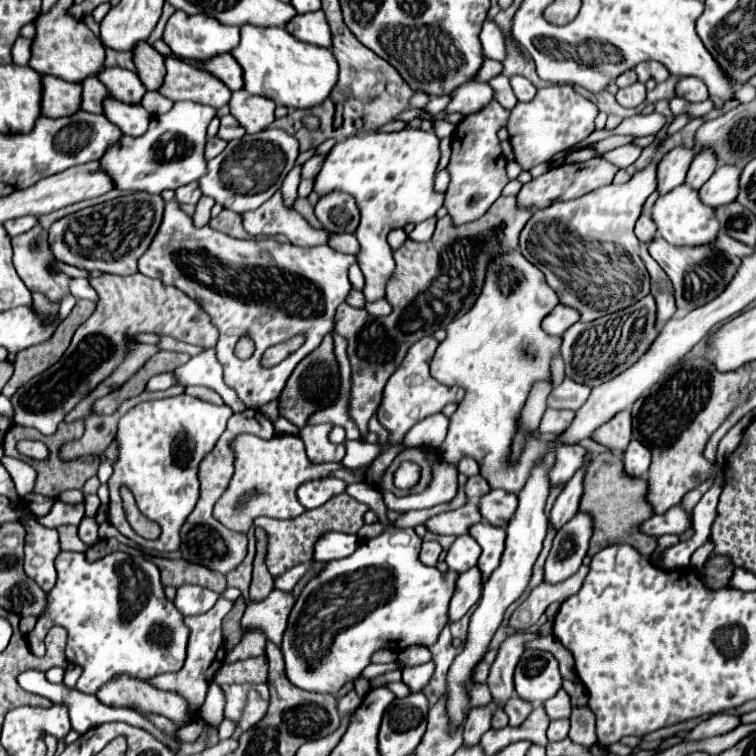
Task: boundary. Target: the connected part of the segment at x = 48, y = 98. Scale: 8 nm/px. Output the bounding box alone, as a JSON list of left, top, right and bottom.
[41,75,83,119]

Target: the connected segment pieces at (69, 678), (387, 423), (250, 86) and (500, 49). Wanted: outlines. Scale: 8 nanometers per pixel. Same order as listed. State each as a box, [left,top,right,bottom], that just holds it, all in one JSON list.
[[63,663,82,687],[367,337,465,485],[231,25,339,109],[481,19,505,61]]

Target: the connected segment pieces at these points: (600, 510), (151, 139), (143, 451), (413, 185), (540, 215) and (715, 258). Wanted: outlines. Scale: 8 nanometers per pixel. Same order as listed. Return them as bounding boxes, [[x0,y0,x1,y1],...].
[[579,451,657,557],[103,101,213,195],[107,393,233,551],[313,129,443,303],[519,165,657,321],[649,235,753,313]]

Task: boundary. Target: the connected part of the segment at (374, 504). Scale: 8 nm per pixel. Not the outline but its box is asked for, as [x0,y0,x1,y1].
[345,483,389,523]

